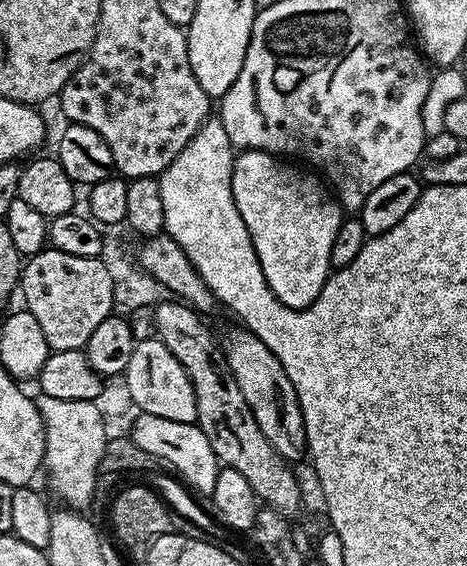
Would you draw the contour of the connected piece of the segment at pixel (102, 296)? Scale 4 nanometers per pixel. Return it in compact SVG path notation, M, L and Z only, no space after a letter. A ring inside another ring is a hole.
M49 246L24 261L19 296L25 299L24 311L35 314L50 349L59 352L84 349L95 326L114 311L112 290L111 277L99 258L75 258Z

